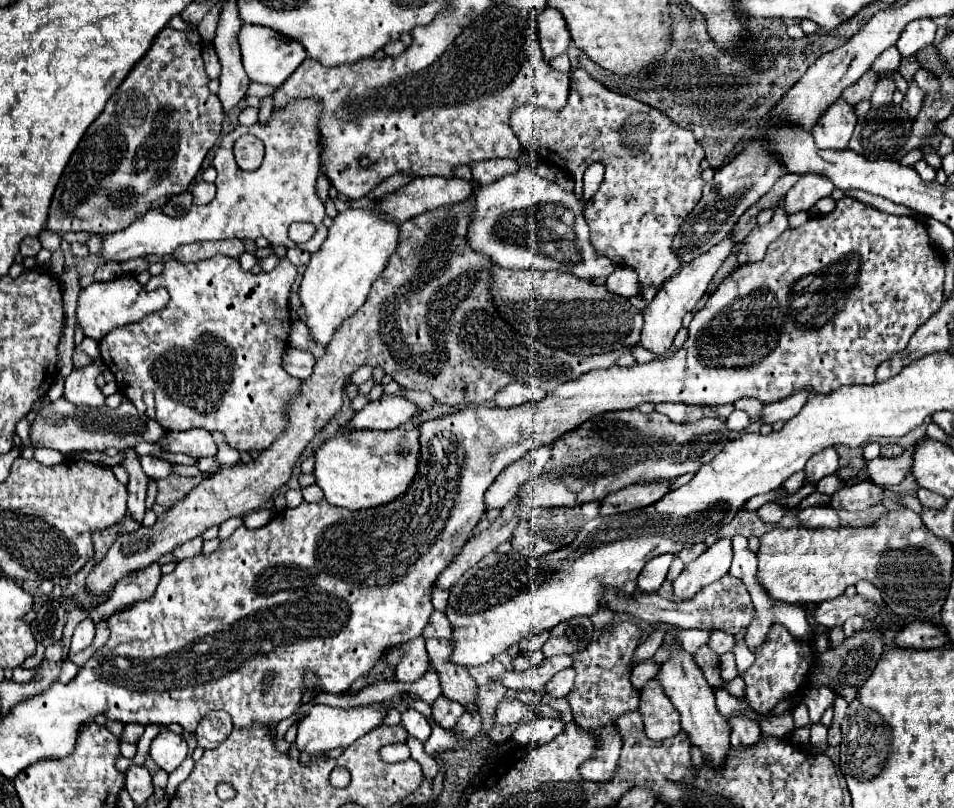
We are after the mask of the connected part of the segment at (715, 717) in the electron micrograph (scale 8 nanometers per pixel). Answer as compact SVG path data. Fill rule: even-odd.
M673 645L671 649L675 651L675 655L667 663L663 663L657 679L661 681L675 709L681 713L681 729L689 735L691 745L699 747L703 759L709 761L713 767L721 767L729 753L729 731L731 731L729 721L717 711L715 693L705 681L703 671L693 661L693 655L683 651L679 645Z

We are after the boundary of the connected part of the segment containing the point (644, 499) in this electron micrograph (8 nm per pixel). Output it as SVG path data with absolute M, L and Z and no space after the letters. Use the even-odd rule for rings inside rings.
M635 483L631 487L623 487L621 491L615 491L605 497L599 515L615 515L629 509L641 509L643 505L651 505L651 501L659 501L667 491L671 489L671 483Z

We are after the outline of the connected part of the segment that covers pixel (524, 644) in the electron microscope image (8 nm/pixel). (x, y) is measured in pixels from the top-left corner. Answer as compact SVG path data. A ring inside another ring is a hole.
M541 631L541 633L533 633L533 635L527 635L523 641L519 641L519 649L525 653L525 651L537 651L543 647L543 643L549 639L549 631Z

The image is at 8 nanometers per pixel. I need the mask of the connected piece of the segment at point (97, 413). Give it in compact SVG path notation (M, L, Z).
M65 397L41 407L37 411L35 421L29 423L29 445L33 449L45 447L55 449L59 453L75 453L75 451L105 451L115 447L119 451L127 451L141 441L157 443L165 435L163 427L147 419L145 413L139 413L131 401L123 401L119 409L103 407L87 407L87 405L73 405Z

